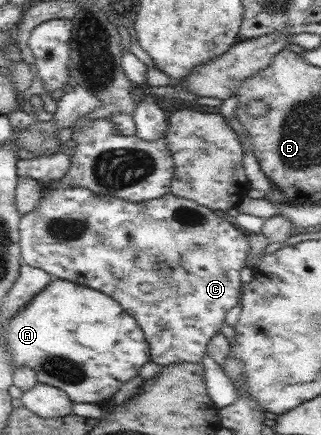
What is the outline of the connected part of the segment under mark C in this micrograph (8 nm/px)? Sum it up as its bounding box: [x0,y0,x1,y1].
[18,184,249,366]

